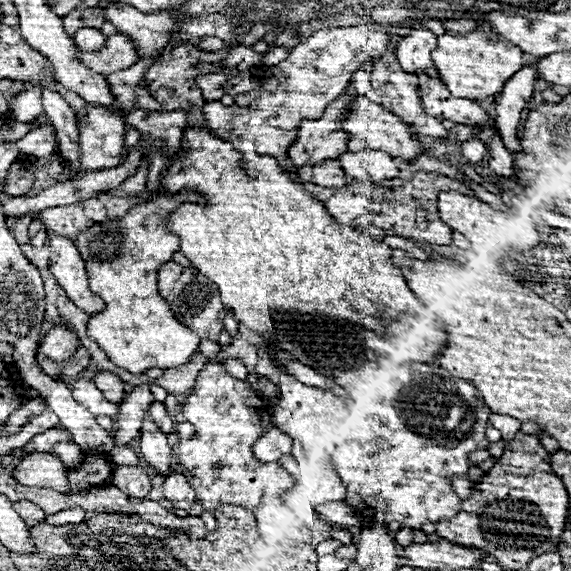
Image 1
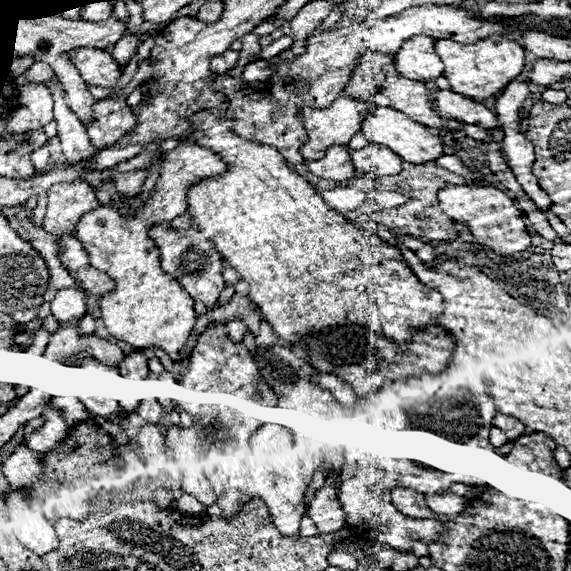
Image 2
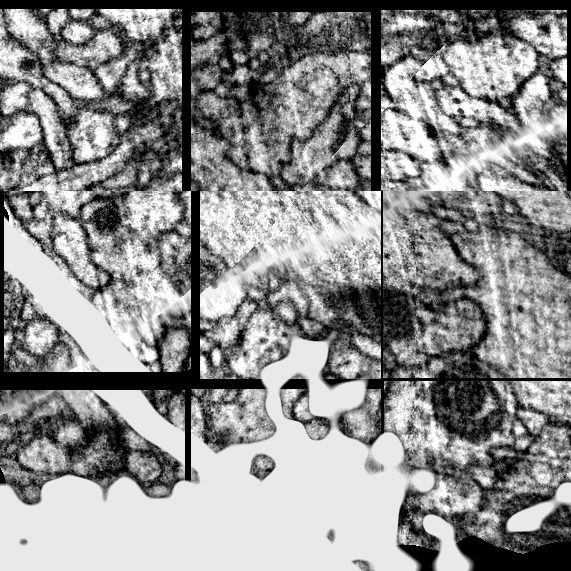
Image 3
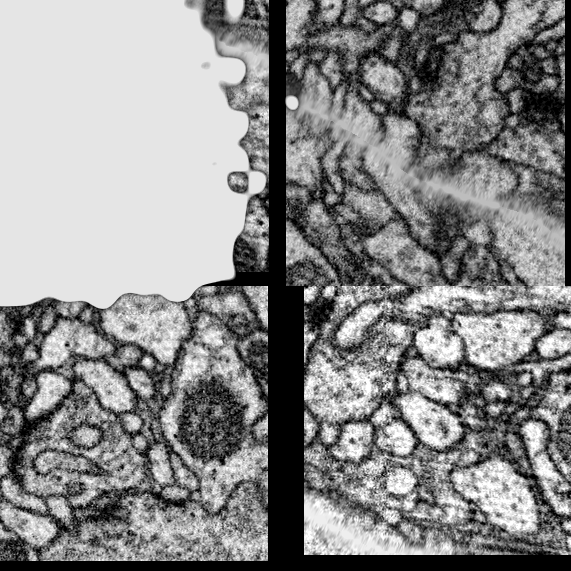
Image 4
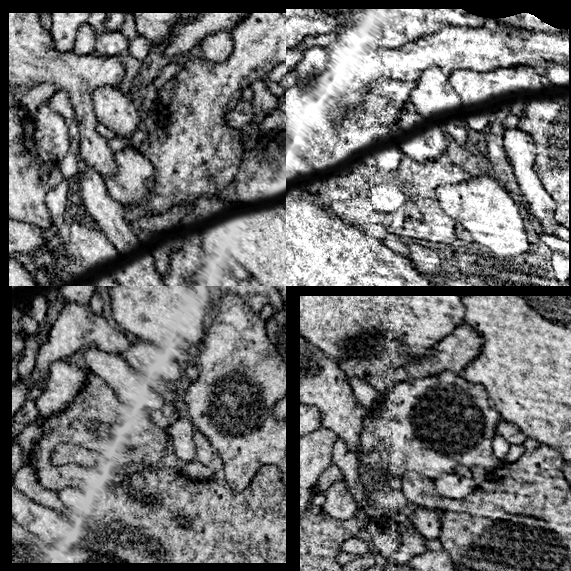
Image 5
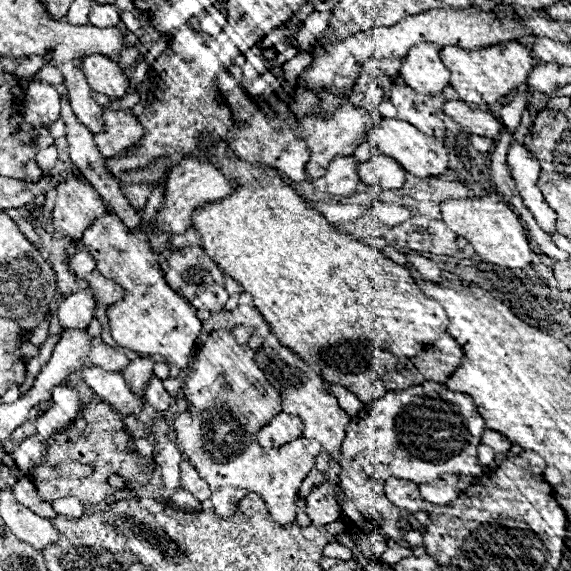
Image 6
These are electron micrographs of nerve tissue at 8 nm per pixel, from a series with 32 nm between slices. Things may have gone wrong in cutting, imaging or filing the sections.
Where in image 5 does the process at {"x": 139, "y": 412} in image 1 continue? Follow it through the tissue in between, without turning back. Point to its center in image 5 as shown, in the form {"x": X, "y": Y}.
{"x": 145, "y": 358}

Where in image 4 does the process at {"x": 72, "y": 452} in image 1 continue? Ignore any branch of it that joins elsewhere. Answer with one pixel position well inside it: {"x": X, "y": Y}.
{"x": 52, "y": 388}

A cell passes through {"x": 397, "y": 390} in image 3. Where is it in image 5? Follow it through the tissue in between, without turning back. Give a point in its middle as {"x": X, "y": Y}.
{"x": 431, "y": 426}

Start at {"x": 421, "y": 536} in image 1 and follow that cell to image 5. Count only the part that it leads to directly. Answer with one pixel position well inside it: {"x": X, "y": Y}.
{"x": 412, "y": 544}

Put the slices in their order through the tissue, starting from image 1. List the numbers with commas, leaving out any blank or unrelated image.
1, 3, 2, 6, 5, 4

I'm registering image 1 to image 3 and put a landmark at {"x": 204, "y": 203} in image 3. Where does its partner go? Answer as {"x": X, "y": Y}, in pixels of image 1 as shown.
{"x": 193, "y": 226}

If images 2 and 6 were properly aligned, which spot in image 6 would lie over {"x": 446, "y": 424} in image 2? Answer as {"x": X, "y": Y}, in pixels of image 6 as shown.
{"x": 435, "y": 441}

